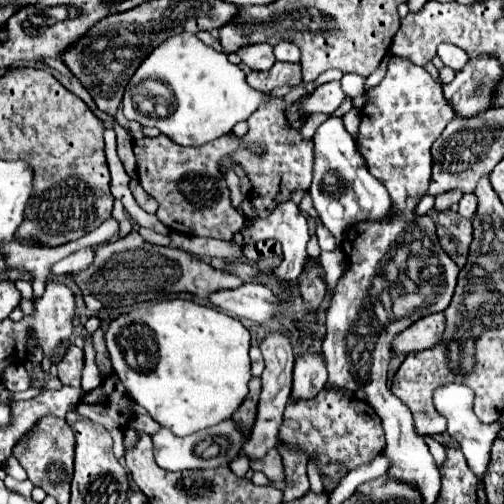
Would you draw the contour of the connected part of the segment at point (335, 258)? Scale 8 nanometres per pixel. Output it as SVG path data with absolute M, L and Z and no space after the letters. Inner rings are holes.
M338 248L338 250L332 250L332 252L322 252L320 254L320 262L324 266L324 272L326 272L326 280L330 284L330 288L334 290L338 278L342 276L342 268L340 268L340 260L344 258L344 252Z

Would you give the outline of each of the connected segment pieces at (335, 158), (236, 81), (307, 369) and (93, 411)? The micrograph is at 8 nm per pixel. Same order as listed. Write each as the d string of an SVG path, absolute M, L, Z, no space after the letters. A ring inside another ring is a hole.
M328 116L316 130L314 134L314 150L316 150L316 158L314 158L314 176L312 176L312 202L314 208L322 220L322 224L338 238L342 240L342 232L348 226L354 226L358 222L380 222L384 218L392 216L392 200L388 196L388 190L382 186L380 180L376 180L368 168L366 162L362 158L362 154L356 148L356 142L352 138L352 134L346 130L342 118L338 116ZM332 170L342 182L344 182L344 192L342 194L328 194L326 186L324 186L324 174Z
M172 34L172 38L166 38L152 50L144 62L138 66L136 74L128 82L128 90L124 92L122 110L128 120L138 120L144 126L156 126L162 134L170 136L174 142L182 146L200 146L214 138L220 138L228 134L234 124L240 120L248 120L248 116L258 110L264 102L270 102L272 98L282 98L292 88L276 88L270 94L258 92L246 82L246 74L232 64L224 52L216 52L202 44L200 38L194 34ZM152 78L160 80L170 86L174 94L174 112L170 112L166 118L160 118L154 112L154 104L142 104L136 102L136 88L142 80Z
M304 354L294 364L292 398L290 400L310 400L326 386L326 364L318 354Z
M114 374L106 376L96 390L86 392L78 402L80 416L102 424L110 432L110 436L114 438L114 456L118 460L124 456L124 430L128 426L128 420L132 418L128 402L130 396L124 386L120 386L120 380Z

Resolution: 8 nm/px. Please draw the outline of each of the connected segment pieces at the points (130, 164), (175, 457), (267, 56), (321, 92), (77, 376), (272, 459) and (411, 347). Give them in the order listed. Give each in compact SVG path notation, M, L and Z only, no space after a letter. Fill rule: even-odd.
M116 124L114 130L116 130L116 136L118 136L118 156L124 162L128 174L134 178L136 176L136 166L134 166L136 160L134 160L134 152L132 152L132 140L130 140L130 136L126 134L126 130L122 126Z
M232 418L220 422L218 426L188 434L188 436L176 436L166 428L160 428L160 432L156 432L152 436L154 440L154 456L160 468L164 470L206 470L206 468L216 468L216 466L224 466L230 464L234 458L240 456L240 450L244 446L244 442L248 440L248 430L246 426L236 424Z
M270 44L242 46L240 50L236 50L236 54L240 56L240 60L242 60L250 70L260 70L260 72L264 72L264 70L270 70L272 64L276 62Z
M326 82L326 84L318 86L312 94L302 96L298 100L298 106L308 116L310 114L318 114L318 112L332 114L342 104L344 98L346 98L346 94L342 92L340 82Z
M70 346L62 362L58 364L58 378L63 385L79 387L81 385L82 368L84 368L84 350L78 346Z
M272 448L262 460L258 462L250 462L252 470L260 470L264 472L272 482L276 484L282 484L286 480L286 474L284 474L284 462L280 458L280 452L276 448Z
M436 312L416 320L410 328L400 332L392 342L392 350L404 354L418 352L436 346L440 342L440 336L444 336L444 314Z

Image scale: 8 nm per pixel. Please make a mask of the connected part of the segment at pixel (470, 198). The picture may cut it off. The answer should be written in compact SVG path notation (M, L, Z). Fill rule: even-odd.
M464 194L460 200L460 216L464 218L472 218L472 214L476 214L476 196L474 194Z

